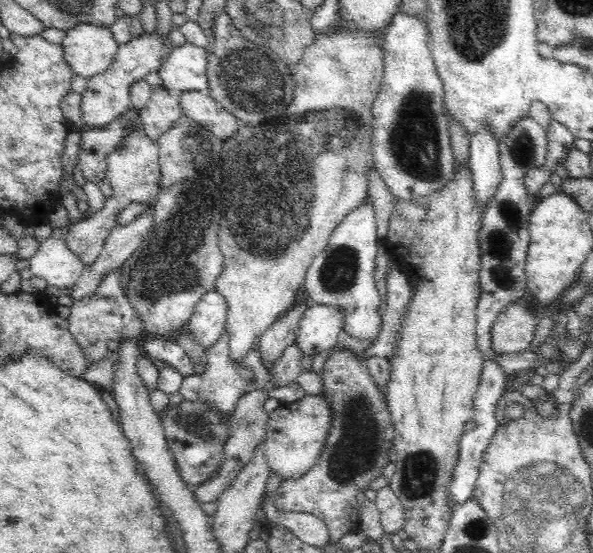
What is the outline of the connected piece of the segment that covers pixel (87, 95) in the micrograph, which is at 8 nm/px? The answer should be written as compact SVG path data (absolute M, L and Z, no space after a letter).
M143 33L119 47L114 61L104 73L88 77L85 89L79 94L84 131L103 128L118 115L125 113L131 105L129 98L130 85L133 85L138 79L142 80L142 77L150 71L158 72L158 67L163 63L163 53L170 52L166 52L163 43L158 40L158 33L152 33L149 36Z

